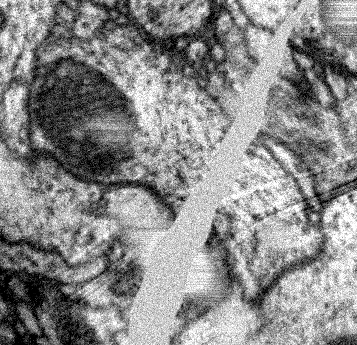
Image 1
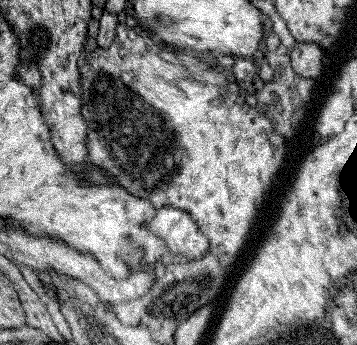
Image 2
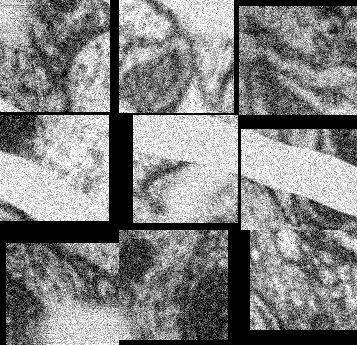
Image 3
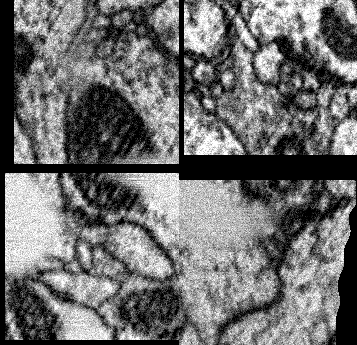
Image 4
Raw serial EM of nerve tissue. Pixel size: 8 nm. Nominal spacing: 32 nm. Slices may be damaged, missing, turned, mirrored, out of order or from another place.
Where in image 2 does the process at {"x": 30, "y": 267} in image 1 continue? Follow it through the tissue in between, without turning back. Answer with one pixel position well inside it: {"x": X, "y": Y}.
{"x": 19, "y": 247}

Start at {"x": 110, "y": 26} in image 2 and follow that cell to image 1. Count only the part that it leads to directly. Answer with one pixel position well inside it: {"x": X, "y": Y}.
{"x": 90, "y": 16}

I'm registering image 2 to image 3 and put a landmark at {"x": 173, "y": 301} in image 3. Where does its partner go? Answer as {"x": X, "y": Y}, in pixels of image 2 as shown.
{"x": 75, "y": 93}

